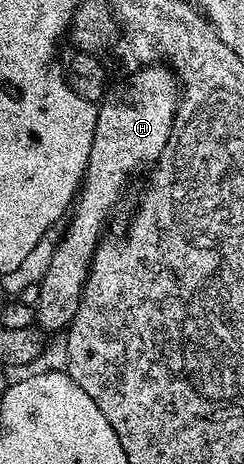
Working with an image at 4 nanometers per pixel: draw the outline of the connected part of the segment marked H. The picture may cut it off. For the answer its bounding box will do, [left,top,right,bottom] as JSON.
[34,62,178,334]

